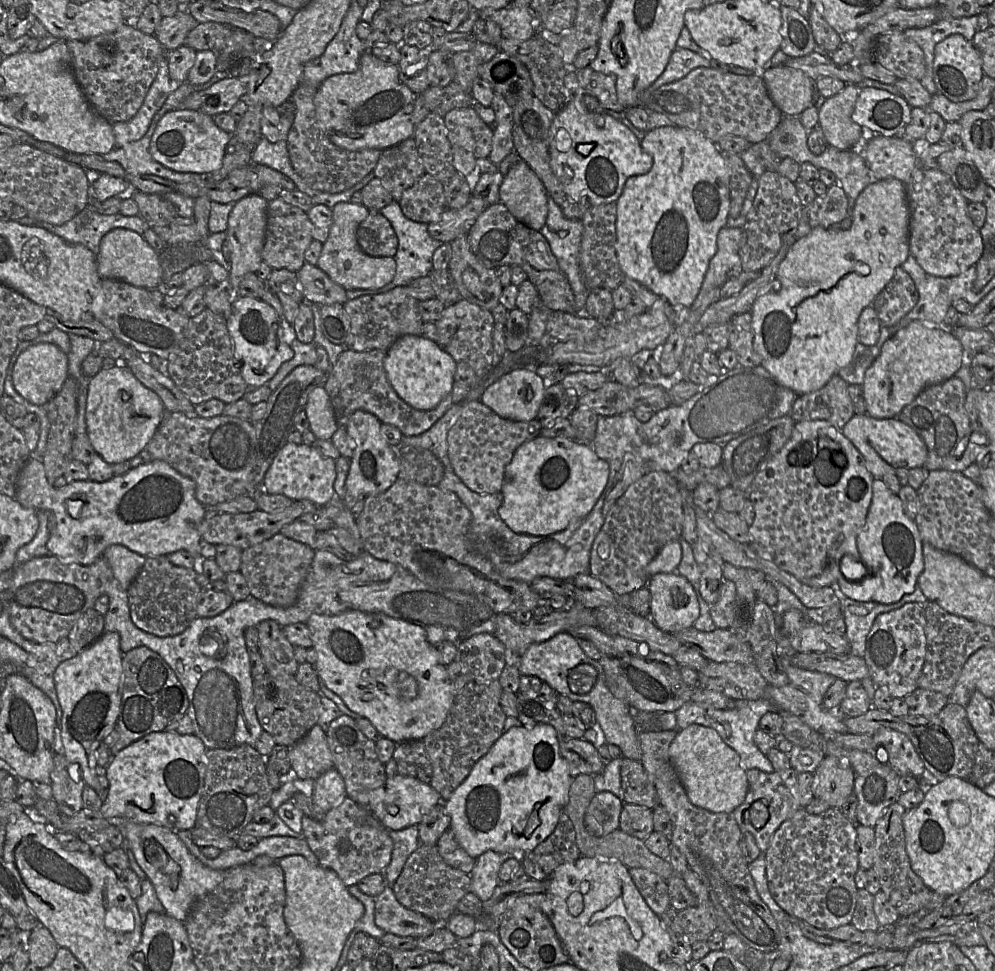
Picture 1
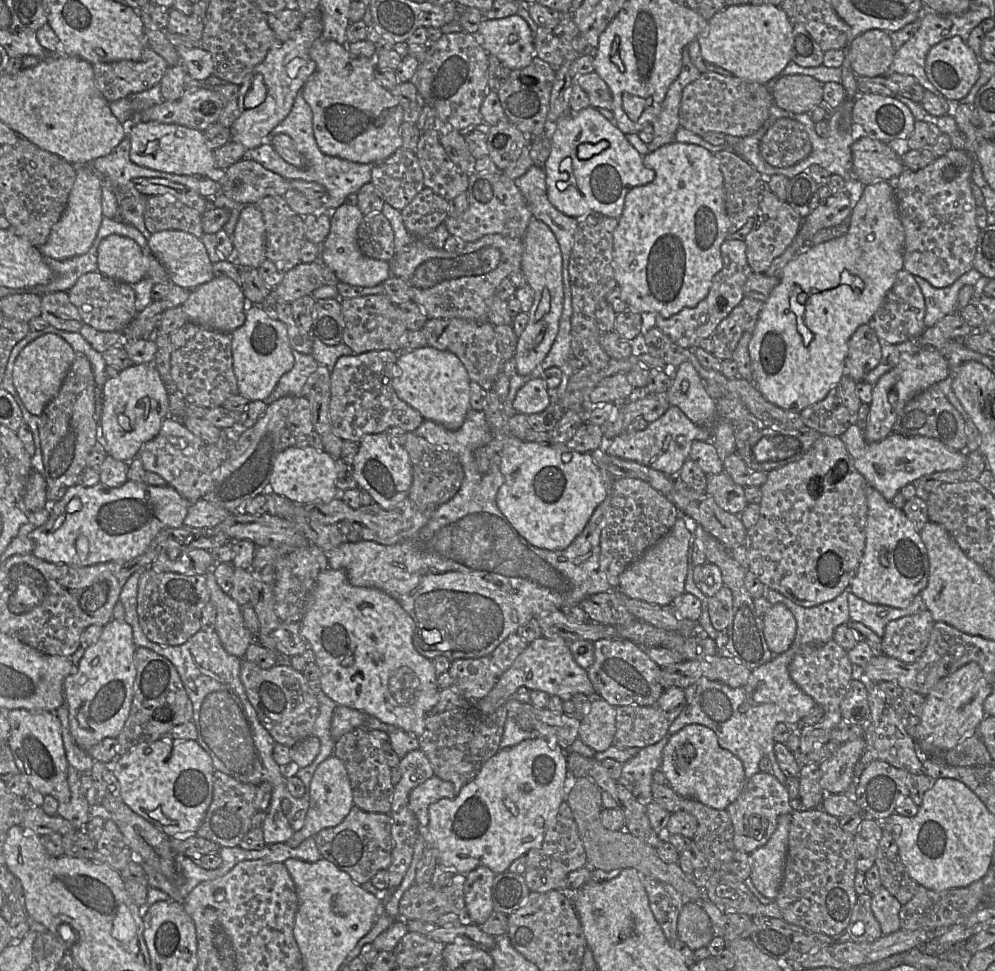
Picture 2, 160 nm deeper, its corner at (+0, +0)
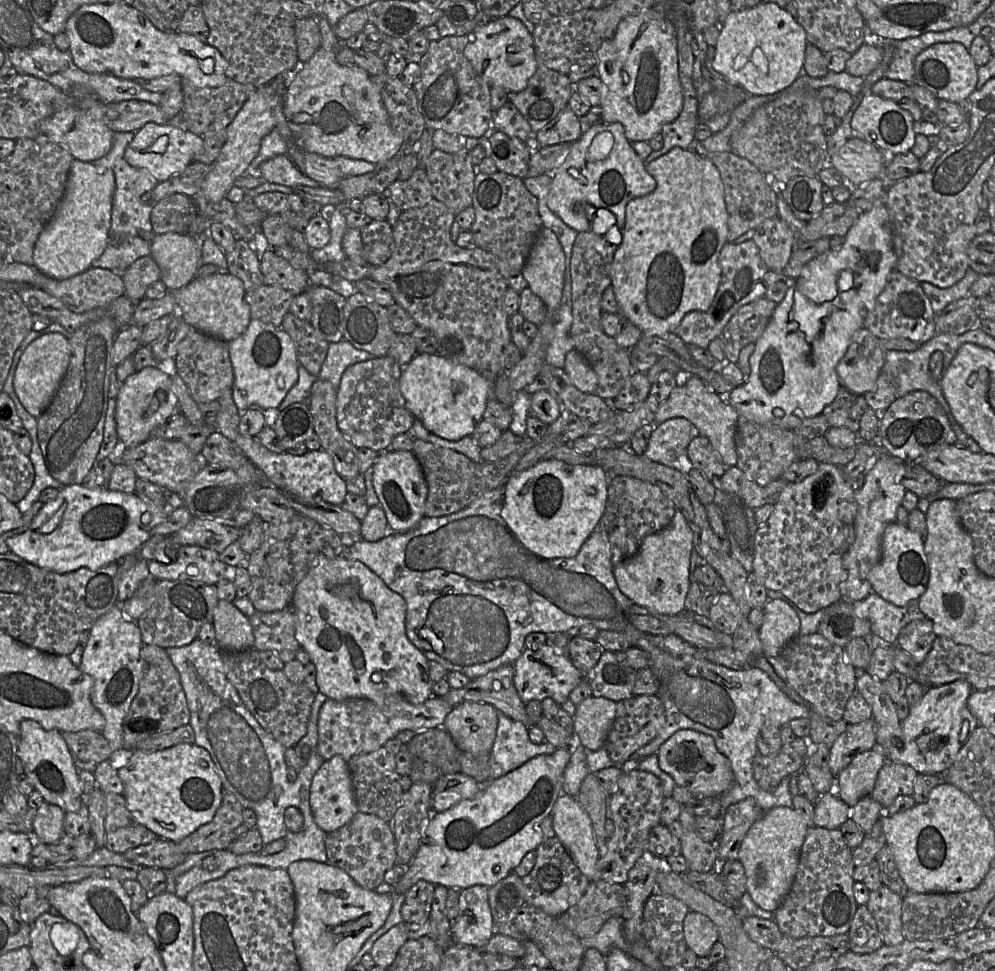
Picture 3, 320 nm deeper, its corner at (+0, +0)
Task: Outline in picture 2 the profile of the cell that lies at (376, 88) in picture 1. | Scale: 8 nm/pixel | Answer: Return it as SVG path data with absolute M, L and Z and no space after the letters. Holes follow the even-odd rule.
M321 37L314 42L309 55L316 64L316 70L302 87L302 96L312 110L314 137L323 153L374 165L402 147L403 108L399 100L375 80L375 58L353 56L347 45Z

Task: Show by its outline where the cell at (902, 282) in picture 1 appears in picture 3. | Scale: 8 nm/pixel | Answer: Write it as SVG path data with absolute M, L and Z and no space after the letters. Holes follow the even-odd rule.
M896 270L890 274L884 290L878 296L874 312L866 315L864 328L880 340L904 338L920 345L938 333L936 315L920 283Z

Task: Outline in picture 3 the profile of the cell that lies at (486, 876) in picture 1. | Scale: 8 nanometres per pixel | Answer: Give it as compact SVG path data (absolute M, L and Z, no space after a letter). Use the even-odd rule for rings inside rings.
M474 885L461 890L460 911L452 922L454 944L483 948L496 932L489 905L489 888Z

